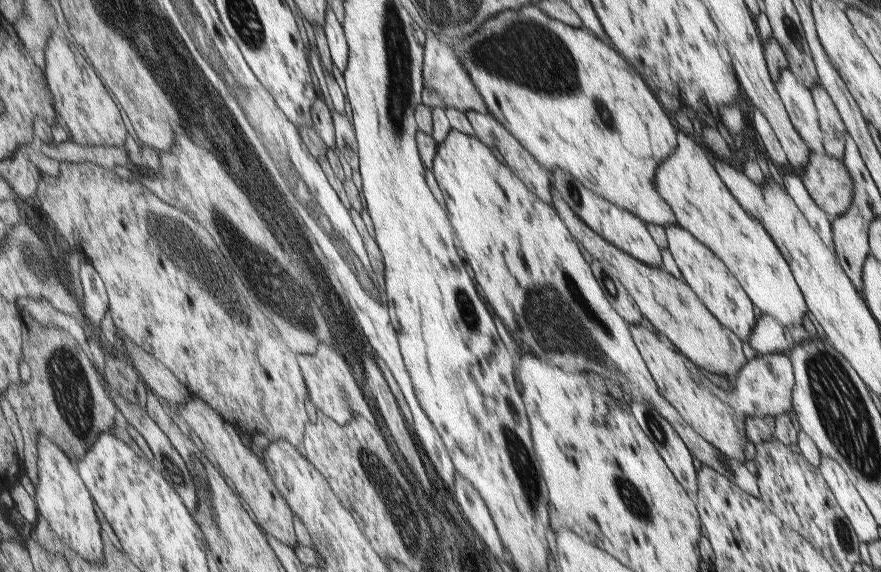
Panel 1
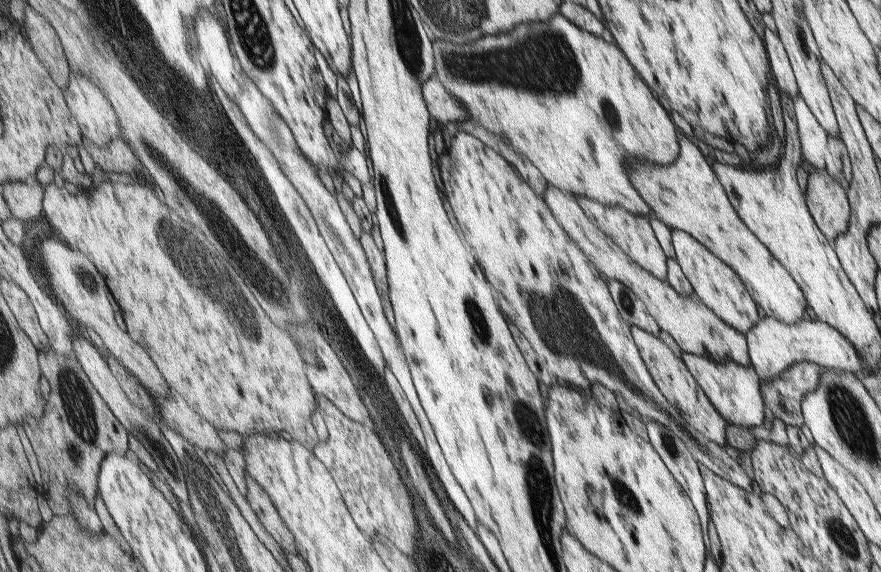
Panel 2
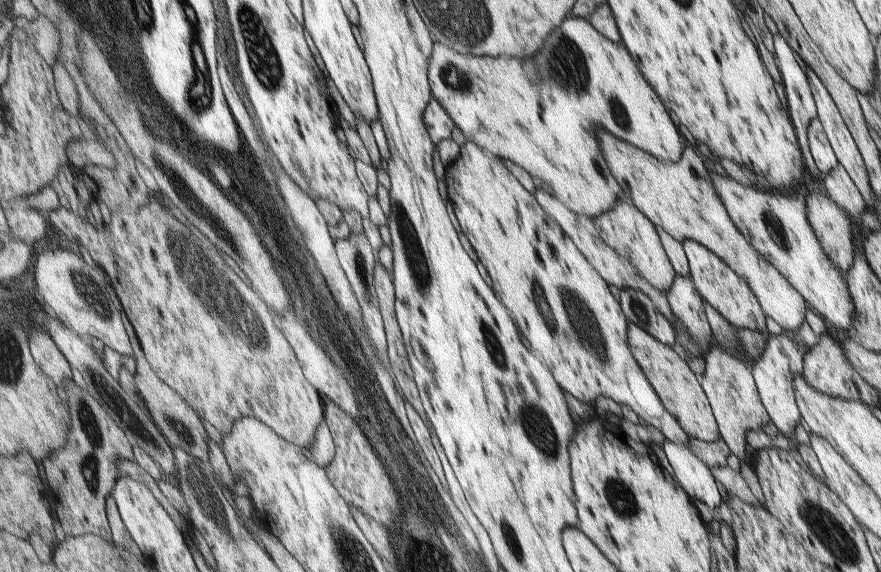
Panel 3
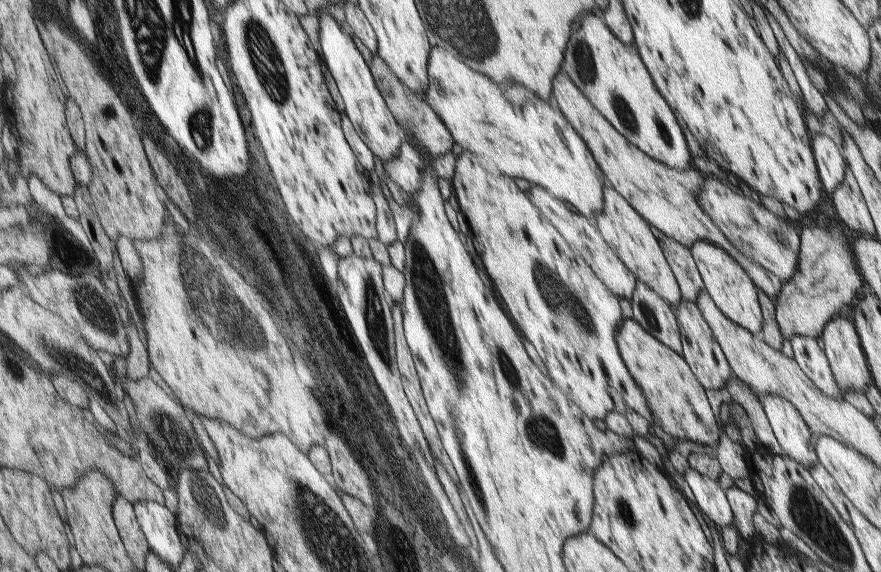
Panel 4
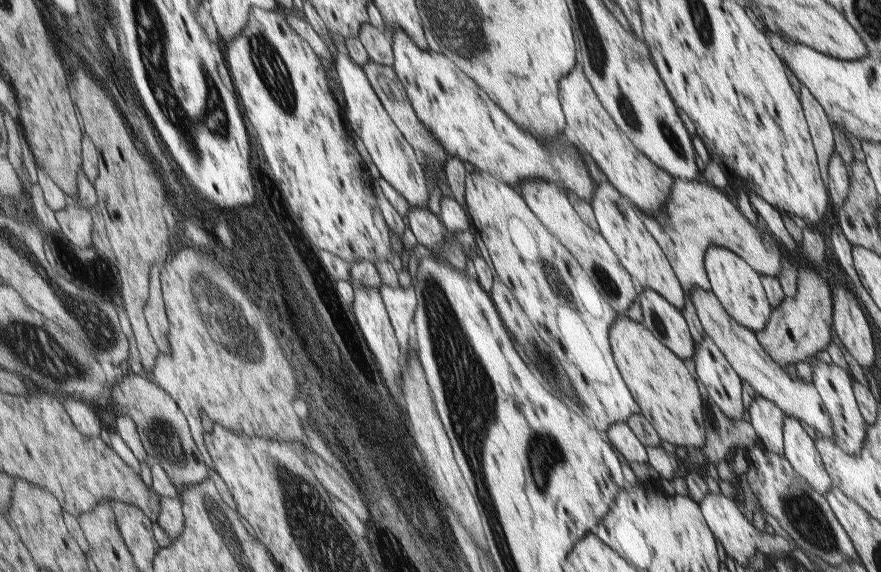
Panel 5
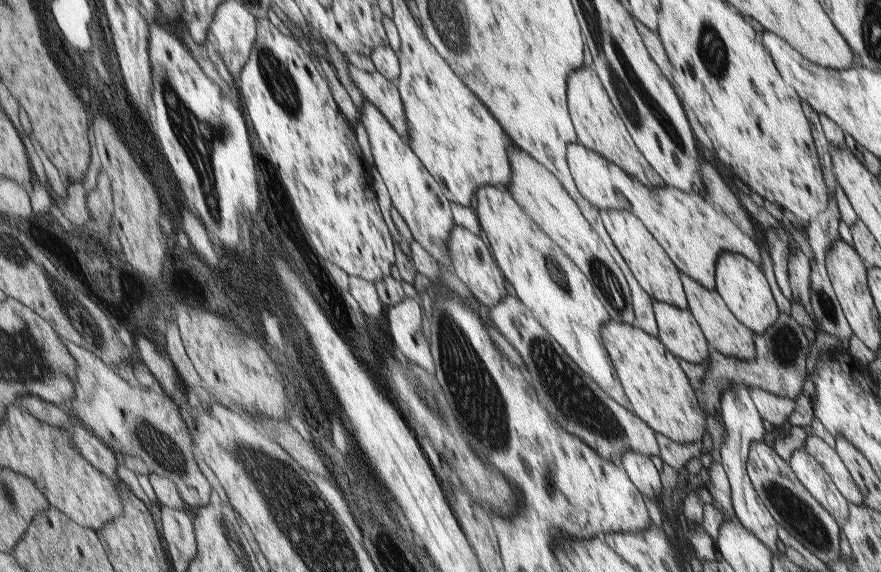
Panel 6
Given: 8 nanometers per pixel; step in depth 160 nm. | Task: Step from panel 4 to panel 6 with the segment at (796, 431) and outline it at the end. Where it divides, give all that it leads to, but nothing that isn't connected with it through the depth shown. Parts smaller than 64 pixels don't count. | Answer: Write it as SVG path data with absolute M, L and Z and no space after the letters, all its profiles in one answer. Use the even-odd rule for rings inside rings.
M802 448L792 453L789 465L807 492L841 526L847 520L847 500L832 483L830 476Z

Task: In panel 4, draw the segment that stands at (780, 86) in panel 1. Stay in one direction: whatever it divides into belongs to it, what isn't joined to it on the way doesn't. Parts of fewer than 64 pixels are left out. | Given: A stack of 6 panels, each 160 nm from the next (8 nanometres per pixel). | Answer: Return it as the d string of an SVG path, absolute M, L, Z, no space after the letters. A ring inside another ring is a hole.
M812 135L811 144L817 161L819 176L822 179L824 192L831 196L844 179L844 158L839 148L825 135Z

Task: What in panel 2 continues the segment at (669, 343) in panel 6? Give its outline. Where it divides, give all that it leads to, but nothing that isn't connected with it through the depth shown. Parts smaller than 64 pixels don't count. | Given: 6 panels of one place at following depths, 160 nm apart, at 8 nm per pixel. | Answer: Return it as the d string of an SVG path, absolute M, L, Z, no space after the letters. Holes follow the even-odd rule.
M615 279L608 280L607 290L618 310L619 316L628 324L638 326L641 330L655 336L661 332L656 320L646 311L645 305Z

